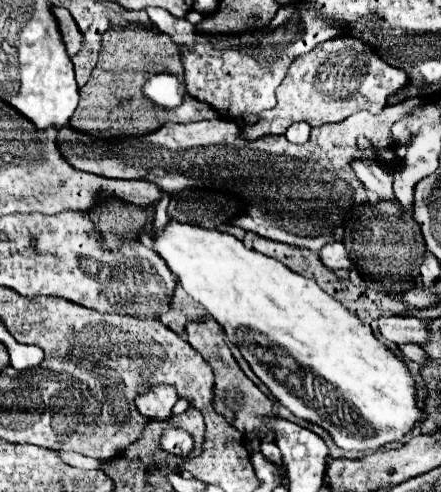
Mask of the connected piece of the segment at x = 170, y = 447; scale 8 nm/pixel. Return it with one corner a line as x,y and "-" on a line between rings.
167,428
161,434
159,446
161,446
161,450
165,450
171,456
187,458
193,450
193,436
183,428

